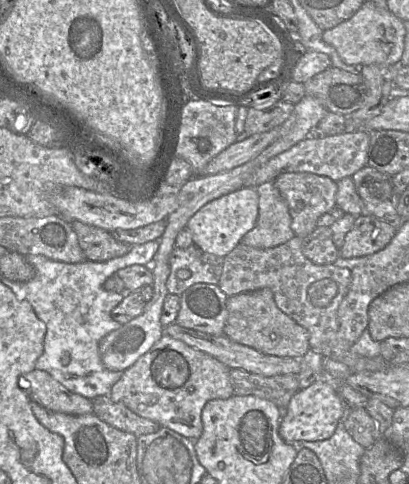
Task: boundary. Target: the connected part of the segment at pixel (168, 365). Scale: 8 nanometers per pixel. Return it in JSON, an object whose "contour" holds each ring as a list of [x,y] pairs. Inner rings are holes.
{"contour":[[[166,334],[113,385],[110,399],[121,403],[136,415],[176,433],[197,440],[203,432],[201,414],[210,400],[234,395],[230,368],[210,355]]]}

